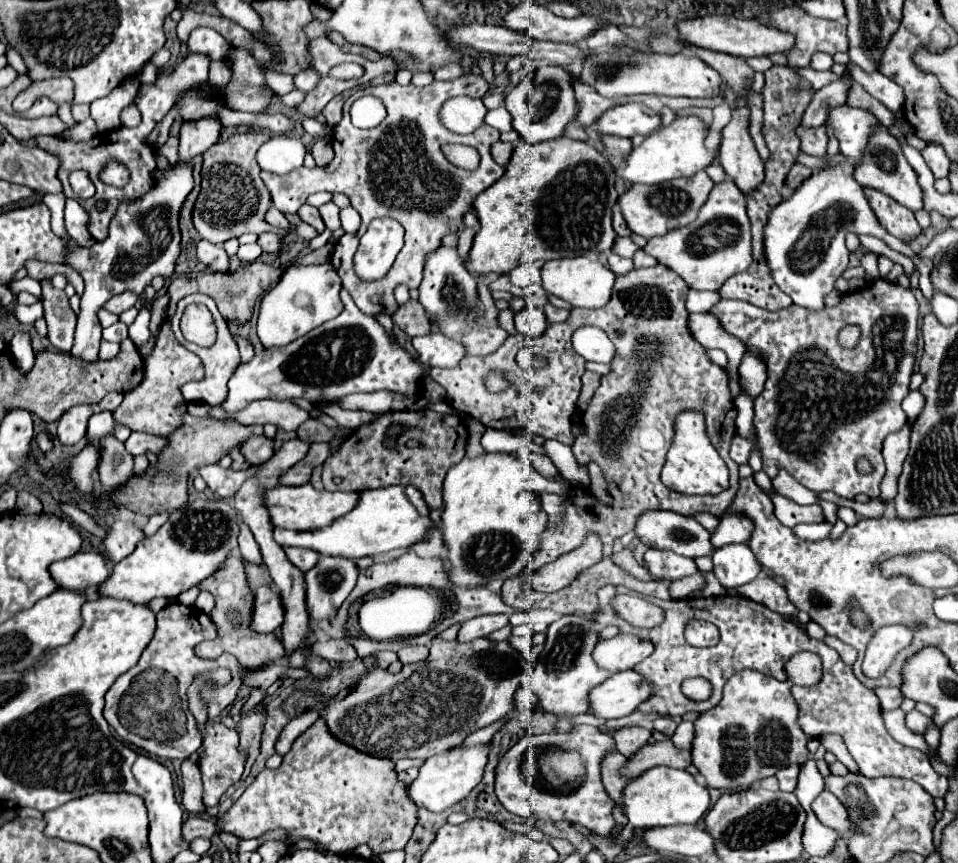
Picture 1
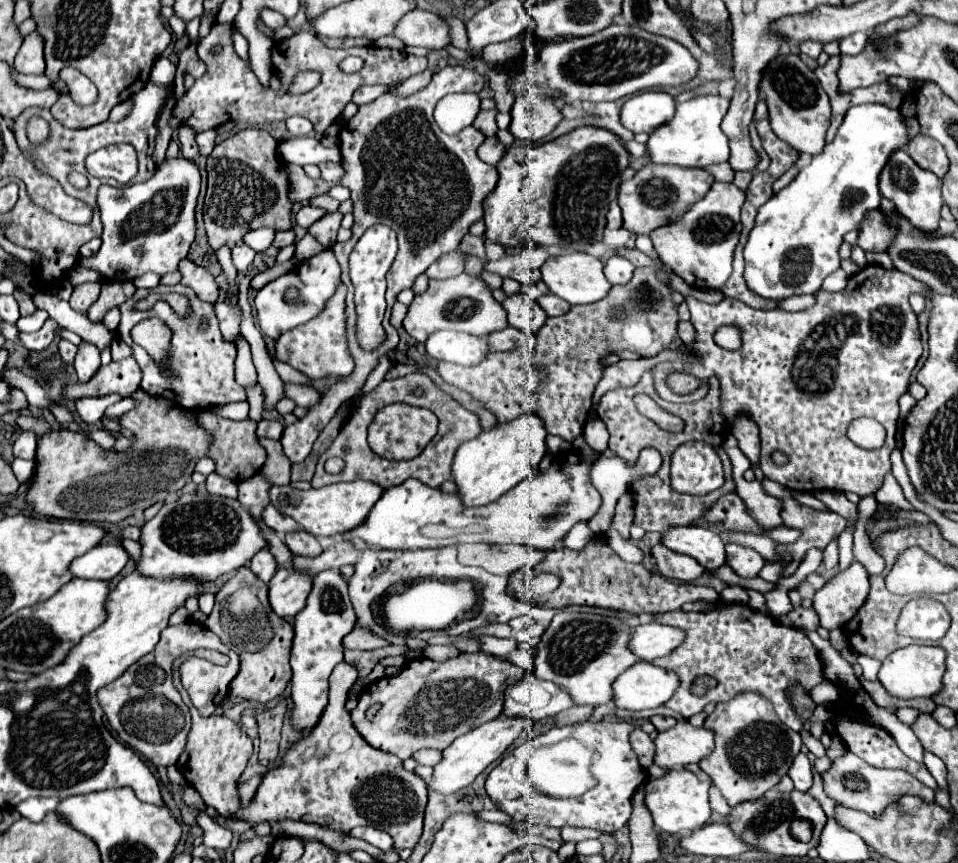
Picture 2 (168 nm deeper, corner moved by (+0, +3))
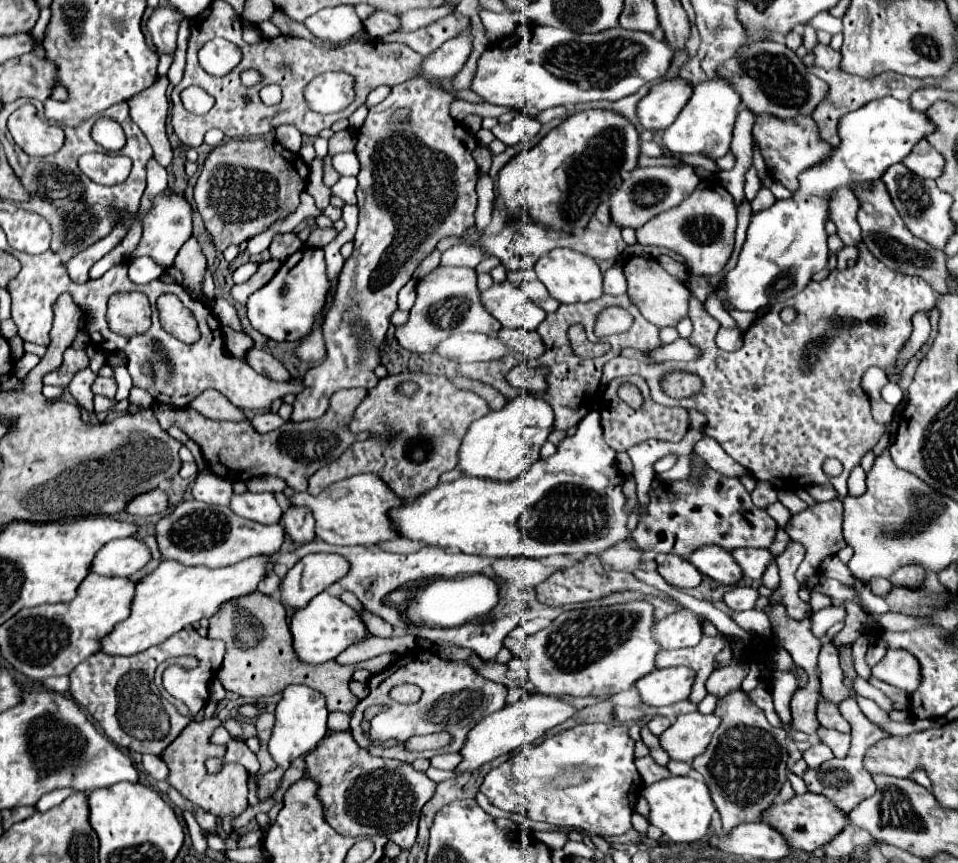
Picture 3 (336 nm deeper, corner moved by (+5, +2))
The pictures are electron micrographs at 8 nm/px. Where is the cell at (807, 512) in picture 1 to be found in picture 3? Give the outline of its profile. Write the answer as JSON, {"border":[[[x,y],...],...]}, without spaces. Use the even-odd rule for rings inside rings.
{"border":[[[829,500],[829,502],[821,502],[813,508],[805,508],[803,512],[795,514],[785,532],[791,536],[793,542],[799,542],[805,546],[807,554],[805,554],[805,560],[801,562],[799,570],[797,570],[797,580],[799,584],[807,582],[807,578],[811,578],[813,574],[819,572],[819,566],[821,566],[821,560],[825,556],[833,556],[837,554],[841,548],[847,546],[847,542],[843,540],[843,534],[841,534],[841,524],[843,524],[843,504],[841,500]]]}

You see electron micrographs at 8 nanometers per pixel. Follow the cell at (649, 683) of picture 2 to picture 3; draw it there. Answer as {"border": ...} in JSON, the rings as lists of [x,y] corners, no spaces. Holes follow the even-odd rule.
{"border":[[[659,668],[635,682],[641,702],[647,706],[669,706],[689,696],[695,672],[691,668]]]}

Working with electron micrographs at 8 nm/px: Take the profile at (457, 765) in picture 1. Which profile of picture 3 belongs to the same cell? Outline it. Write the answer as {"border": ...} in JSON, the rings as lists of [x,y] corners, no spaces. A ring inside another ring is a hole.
{"border":[[[531,694],[531,696],[523,696],[521,700],[517,700],[515,704],[507,704],[503,710],[493,712],[491,716],[485,716],[469,734],[467,740],[461,748],[461,762],[455,766],[457,774],[467,774],[473,772],[477,768],[481,768],[483,764],[495,760],[501,754],[507,754],[523,744],[535,742],[537,738],[541,738],[549,728],[565,722],[567,718],[571,718],[577,710],[555,700],[555,696],[543,696],[543,694]]]}

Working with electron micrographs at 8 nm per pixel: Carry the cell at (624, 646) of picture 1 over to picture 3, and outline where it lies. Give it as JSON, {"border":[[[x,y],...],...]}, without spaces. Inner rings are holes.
{"border":[[[677,610],[653,624],[651,634],[663,650],[675,650],[685,646],[695,646],[701,640],[701,622],[703,618],[691,610]]]}

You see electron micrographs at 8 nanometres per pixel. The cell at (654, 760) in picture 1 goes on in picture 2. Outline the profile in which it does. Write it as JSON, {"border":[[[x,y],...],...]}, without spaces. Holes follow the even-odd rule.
{"border":[[[678,721],[676,727],[658,733],[654,743],[654,763],[664,769],[680,769],[688,763],[700,763],[700,759],[712,753],[714,733],[704,727],[694,727],[688,721]]]}

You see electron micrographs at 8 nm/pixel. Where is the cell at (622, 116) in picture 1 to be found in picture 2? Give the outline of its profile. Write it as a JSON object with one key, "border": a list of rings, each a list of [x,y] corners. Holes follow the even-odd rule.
{"border":[[[646,91],[646,93],[634,95],[632,99],[628,99],[624,103],[622,123],[634,133],[652,133],[656,127],[668,123],[672,119],[674,111],[676,111],[676,97],[672,97],[670,93],[664,93],[664,91]]]}

